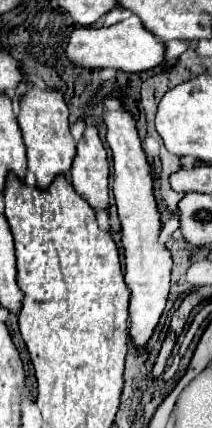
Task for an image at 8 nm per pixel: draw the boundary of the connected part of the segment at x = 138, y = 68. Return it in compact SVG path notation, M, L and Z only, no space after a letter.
M132 16L128 20L122 20L110 28L94 28L84 26L76 28L70 36L70 42L66 46L66 58L80 68L116 68L124 72L144 72L150 68L156 68L164 60L166 46L156 40L140 22L138 16Z

